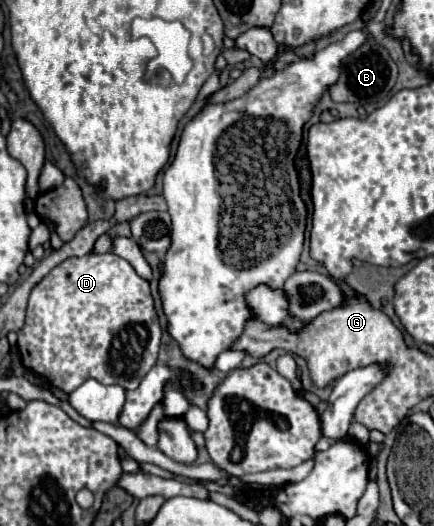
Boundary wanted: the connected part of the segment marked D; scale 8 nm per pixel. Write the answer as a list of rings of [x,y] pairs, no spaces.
[[[106,253],[106,255],[84,255],[84,257],[70,257],[64,263],[60,263],[58,267],[54,267],[54,271],[50,271],[30,293],[28,299],[28,309],[26,309],[26,323],[24,327],[18,331],[18,351],[20,351],[20,361],[22,365],[32,371],[36,377],[48,381],[50,385],[62,389],[62,391],[74,391],[76,387],[80,387],[86,379],[96,379],[104,385],[120,385],[126,391],[134,391],[140,385],[140,379],[144,379],[144,375],[152,369],[152,365],[156,363],[158,357],[158,349],[160,349],[160,325],[158,325],[158,317],[154,313],[154,299],[150,295],[150,285],[146,279],[138,277],[138,273],[132,269],[132,265],[128,261],[124,261],[118,255]]]

